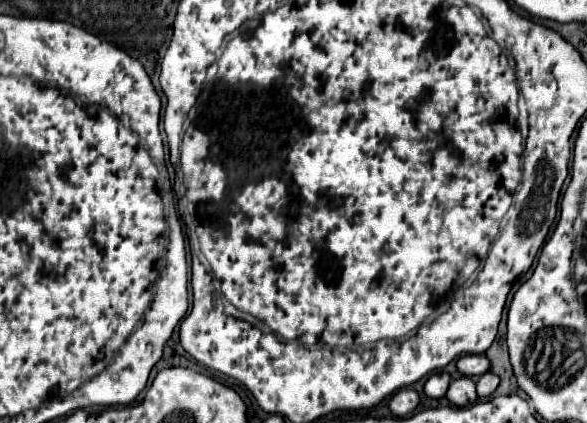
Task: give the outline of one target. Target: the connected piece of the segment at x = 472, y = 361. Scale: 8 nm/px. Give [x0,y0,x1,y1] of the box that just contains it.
[457,355,491,377]

